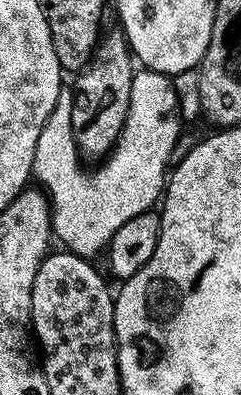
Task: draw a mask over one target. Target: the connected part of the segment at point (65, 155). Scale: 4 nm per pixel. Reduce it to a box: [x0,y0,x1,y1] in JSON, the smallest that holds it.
[33,70,180,258]

